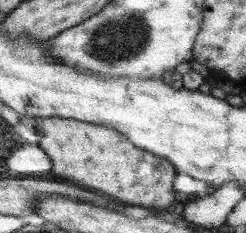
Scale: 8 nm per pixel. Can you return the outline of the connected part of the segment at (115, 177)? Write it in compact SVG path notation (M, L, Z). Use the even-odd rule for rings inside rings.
M58 116L38 118L35 123L42 135L40 147L52 157L56 177L80 187L100 189L128 205L148 210L168 211L176 201L174 179L178 173L174 165L155 153L138 149L118 129Z

